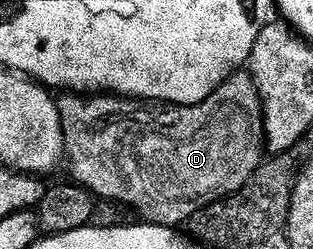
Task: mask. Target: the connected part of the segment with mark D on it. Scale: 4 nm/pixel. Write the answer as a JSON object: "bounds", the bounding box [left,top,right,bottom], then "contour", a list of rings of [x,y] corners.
{"bounds":[58,71,265,227],"contour":[[[240,71],[225,79],[201,103],[196,105],[168,105],[160,104],[158,107],[149,107],[146,101],[124,99],[117,95],[63,95],[58,98],[61,127],[63,128],[63,152],[65,154],[66,168],[71,168],[71,173],[76,182],[87,189],[96,198],[104,197],[107,201],[116,201],[119,205],[128,205],[140,213],[144,222],[153,225],[165,225],[168,227],[182,226],[197,211],[209,207],[214,201],[224,201],[232,197],[252,175],[258,171],[259,166],[265,160],[265,138],[263,136],[263,111],[259,103],[259,96],[255,91],[255,84],[250,73]]]}

